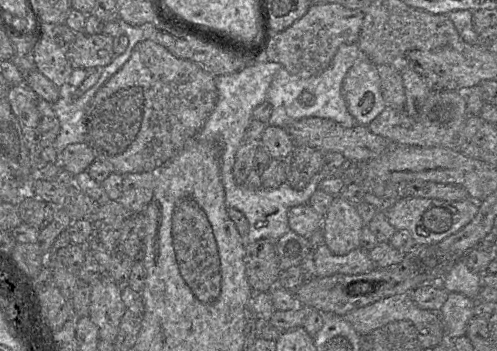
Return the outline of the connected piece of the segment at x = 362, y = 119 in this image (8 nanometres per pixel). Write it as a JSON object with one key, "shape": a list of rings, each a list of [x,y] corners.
{"shape":[[[364,56],[347,72],[342,95],[358,125],[367,126],[386,108],[376,65]]]}

